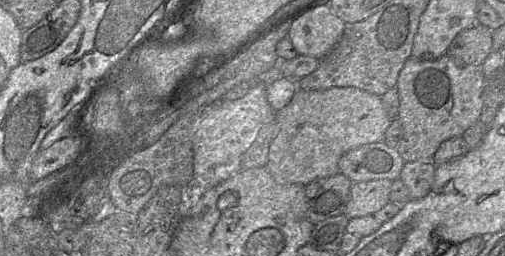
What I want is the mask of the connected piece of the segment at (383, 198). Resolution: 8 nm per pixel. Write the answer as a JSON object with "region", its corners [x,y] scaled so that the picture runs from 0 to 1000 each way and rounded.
{"region":[[[768,699],[699,711],[683,836],[691,855],[743,836],[772,789],[774,719]]]}

